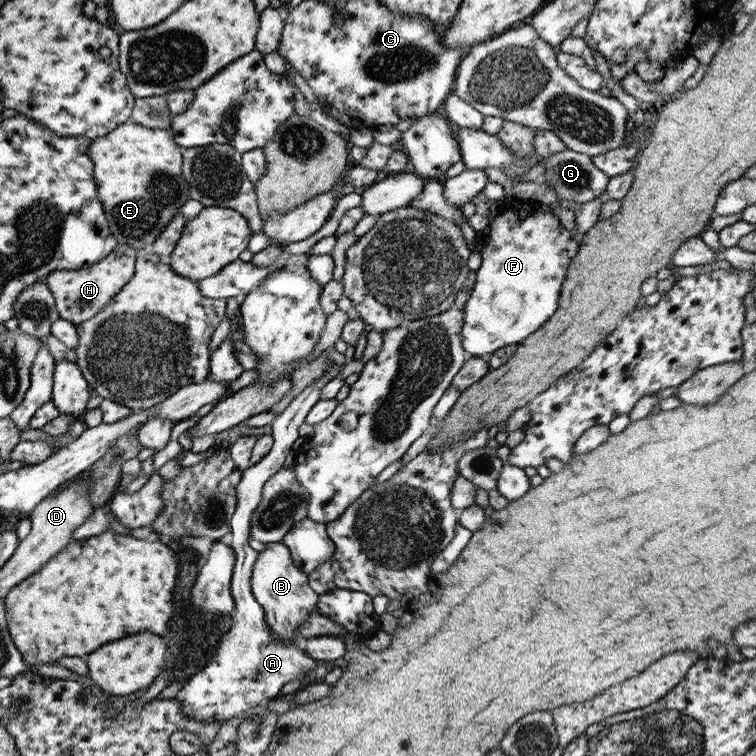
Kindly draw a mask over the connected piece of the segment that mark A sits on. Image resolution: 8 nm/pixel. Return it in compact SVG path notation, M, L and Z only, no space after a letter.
M346 357L346 362L342 366L335 364L324 377L306 387L281 414L277 414L274 422L270 424L273 443L267 455L242 471L240 482L235 488L237 507L227 538L227 543L235 554L231 578L231 594L236 603L234 614L231 616L234 624L221 639L216 654L210 658L210 662L192 675L176 696L177 701L183 706L183 715L188 715L195 721L218 721L218 724L224 724L229 718L240 716L242 712L251 709L259 702L276 697L284 684L290 680L301 681L307 678L306 676L312 674L317 666L316 660L306 654L302 644L281 640L280 636L274 637L270 627L266 625L266 613L256 602L251 590L252 569L259 552L249 545L250 525L253 512L260 504L264 483L284 466L284 459L291 451L292 443L299 437L299 426L304 424L311 406L320 402L320 392L324 390L325 384L331 378L340 375L342 368L350 360L354 358Z

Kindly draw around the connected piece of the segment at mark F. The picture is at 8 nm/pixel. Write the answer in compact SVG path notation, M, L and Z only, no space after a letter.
M509 199L498 210L499 214L489 222L490 240L486 241L486 248L479 252L482 264L475 272L475 286L463 308L462 346L472 357L487 358L496 349L521 343L557 312L568 266L581 246L580 238L561 225L558 215L551 211L550 205L539 201Z

